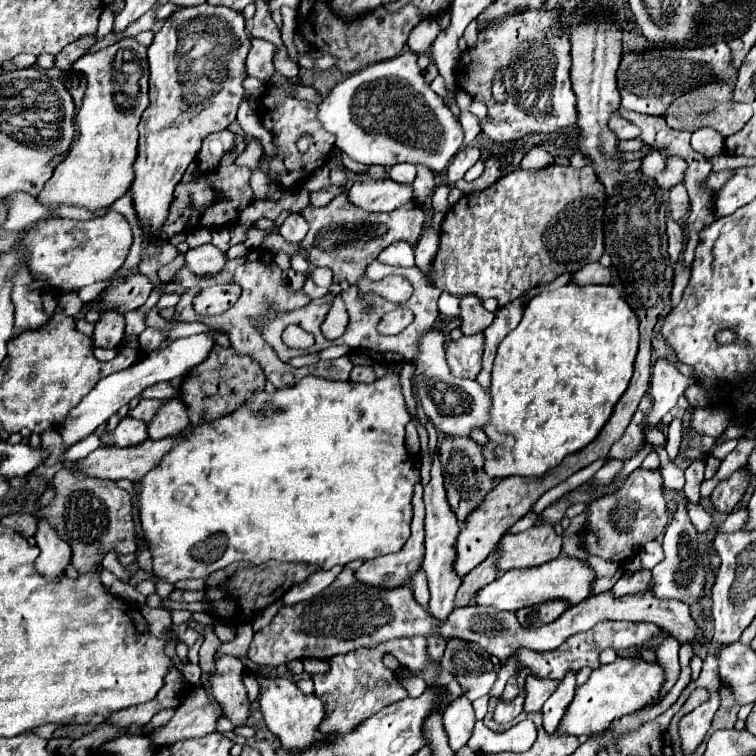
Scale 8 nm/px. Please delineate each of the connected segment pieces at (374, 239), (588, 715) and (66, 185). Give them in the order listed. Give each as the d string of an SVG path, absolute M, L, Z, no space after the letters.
M346 193L336 195L326 207L308 205L300 213L310 223L310 231L300 243L300 247L306 251L308 261L316 267L330 267L334 273L334 283L346 279L350 285L358 286L360 295L374 292L368 291L368 283L372 282L364 275L366 265L372 263L384 247L398 239L414 243L420 237L424 225L424 211L414 201L390 213L370 213L366 209L358 209L356 205L352 205Z
M616 659L610 665L600 665L592 671L590 679L576 687L572 703L566 707L556 735L592 735L608 729L614 719L630 715L658 697L658 691L664 683L664 673L658 663L644 663L642 659Z
M124 37L118 43L80 57L74 65L74 69L80 69L86 73L88 89L82 101L82 109L78 111L78 137L70 149L70 155L58 169L54 169L54 175L50 181L46 181L42 193L38 195L38 201L44 205L58 205L58 203L70 203L80 205L90 211L98 207L110 207L120 195L124 195L130 189L130 183L134 179L132 163L136 157L138 147L138 123L148 107L148 59L146 59L146 47L138 41Z

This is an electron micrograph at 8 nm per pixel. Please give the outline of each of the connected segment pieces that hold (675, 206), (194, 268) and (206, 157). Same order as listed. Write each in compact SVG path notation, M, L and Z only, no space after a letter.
M682 183L674 185L674 189L670 189L670 215L680 221L686 217L686 213L690 211L690 201L688 201L688 193L686 187Z
M206 243L206 245L190 249L186 253L186 265L192 273L196 273L200 277L214 277L224 269L226 253L222 253L216 245Z
M228 129L220 131L220 133L212 133L204 139L202 143L202 149L198 153L198 169L200 171L210 171L210 169L216 169L218 163L220 163L220 157L234 149L236 145L236 135Z

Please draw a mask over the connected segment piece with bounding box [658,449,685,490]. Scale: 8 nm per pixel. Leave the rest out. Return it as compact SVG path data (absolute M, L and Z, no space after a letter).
M658 449L660 468L663 470L664 486L668 489L682 490L685 484L684 471L678 468L670 459L666 450Z

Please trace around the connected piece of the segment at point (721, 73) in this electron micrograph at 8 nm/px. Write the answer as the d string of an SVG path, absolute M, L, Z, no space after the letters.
M716 43L702 49L656 47L642 53L628 53L622 57L618 69L618 91L622 95L620 105L636 113L664 115L670 101L678 99L682 93L714 81L728 81L728 85L734 85L736 79L738 69L732 63L732 53L726 43Z

